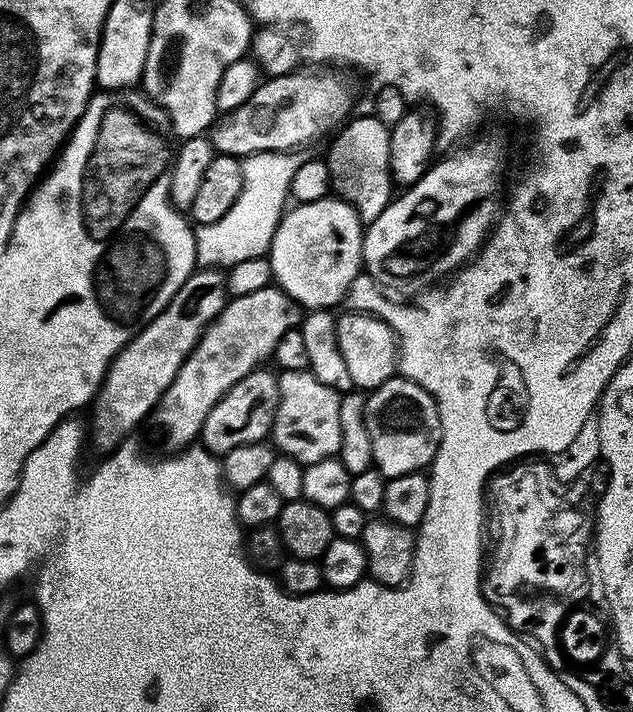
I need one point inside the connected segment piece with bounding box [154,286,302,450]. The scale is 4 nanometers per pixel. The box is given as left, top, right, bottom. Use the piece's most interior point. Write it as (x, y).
(248, 329)

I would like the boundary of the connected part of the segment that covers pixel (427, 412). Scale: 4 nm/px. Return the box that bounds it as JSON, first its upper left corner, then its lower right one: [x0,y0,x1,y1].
[364,378,440,480]

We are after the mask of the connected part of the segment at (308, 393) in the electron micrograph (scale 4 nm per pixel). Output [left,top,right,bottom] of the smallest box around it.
[271,370,342,466]

